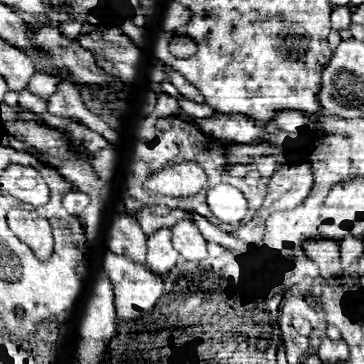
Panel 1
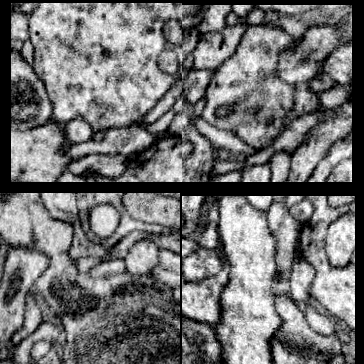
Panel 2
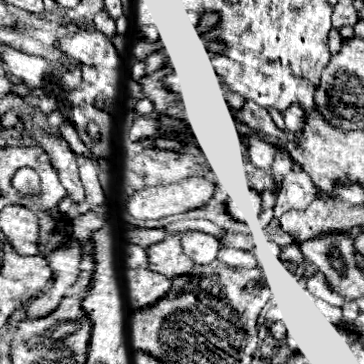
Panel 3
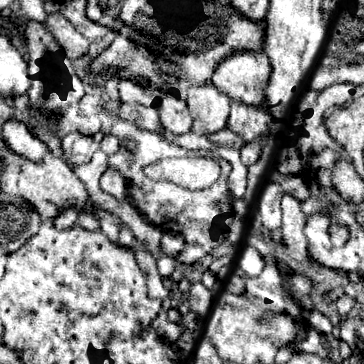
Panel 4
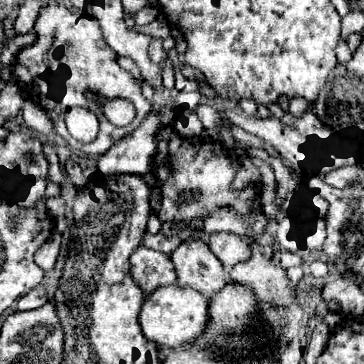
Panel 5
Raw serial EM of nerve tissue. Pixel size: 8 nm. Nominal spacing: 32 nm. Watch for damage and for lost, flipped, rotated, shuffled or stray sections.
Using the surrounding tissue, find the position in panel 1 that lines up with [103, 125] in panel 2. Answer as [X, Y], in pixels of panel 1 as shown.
[255, 111]

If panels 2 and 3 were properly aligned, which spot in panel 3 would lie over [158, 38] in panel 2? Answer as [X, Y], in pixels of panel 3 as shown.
[227, 25]

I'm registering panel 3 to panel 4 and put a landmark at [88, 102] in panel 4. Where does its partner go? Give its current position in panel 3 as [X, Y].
[295, 239]

